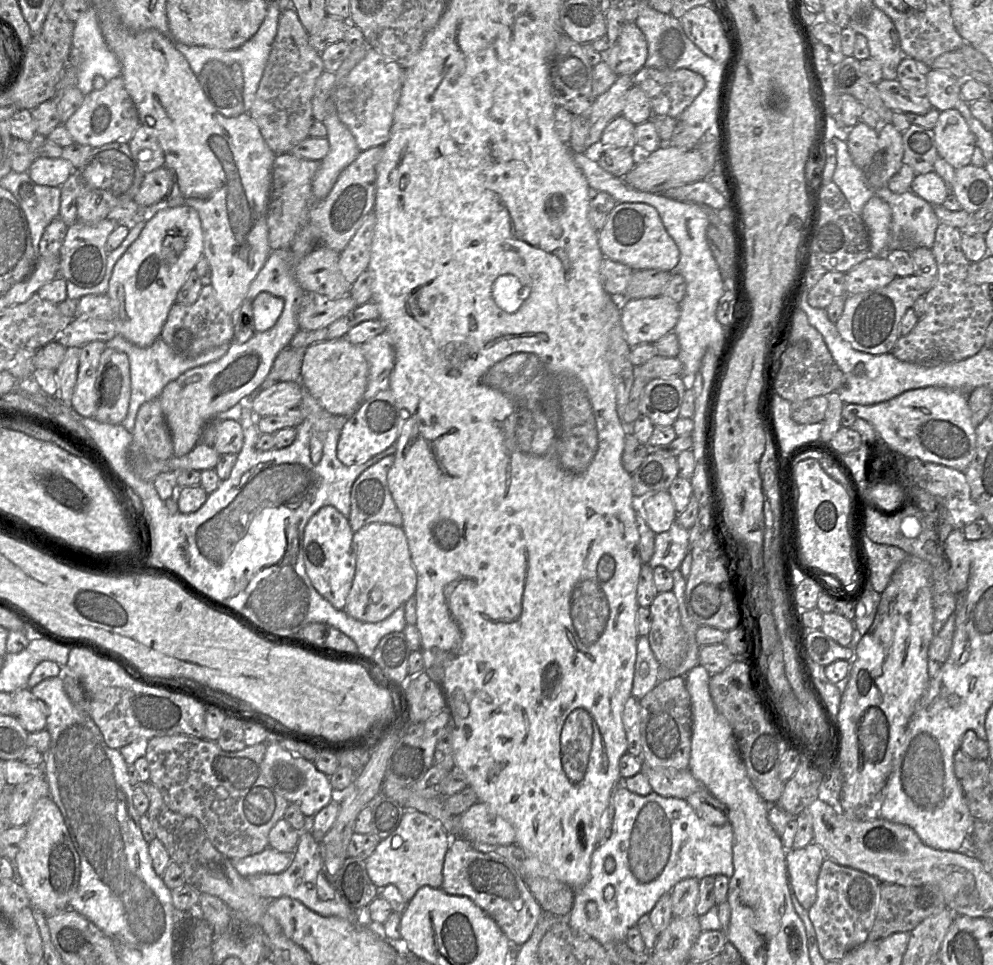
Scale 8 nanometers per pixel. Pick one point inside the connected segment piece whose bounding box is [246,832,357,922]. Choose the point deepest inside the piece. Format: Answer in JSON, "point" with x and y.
{"point":[304,880]}

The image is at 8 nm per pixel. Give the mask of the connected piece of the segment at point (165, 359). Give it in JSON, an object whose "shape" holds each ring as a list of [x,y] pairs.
{"shape":[[[117,335],[105,343],[106,347],[111,347],[118,351],[124,352],[129,359],[131,397],[127,416],[121,423],[121,425],[129,432],[134,430],[137,413],[140,407],[148,401],[159,398],[164,387],[168,383],[177,379],[180,375],[192,368],[202,366],[220,359],[227,353],[230,348],[230,343],[225,343],[218,347],[212,348],[196,357],[183,358],[174,354],[161,337],[159,337],[153,344],[148,347],[136,346],[121,335]]]}

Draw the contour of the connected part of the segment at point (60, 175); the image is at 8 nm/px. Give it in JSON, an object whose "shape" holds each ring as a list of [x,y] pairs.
{"shape":[[[60,157],[37,158],[27,172],[38,185],[60,187],[73,171],[72,163]]]}

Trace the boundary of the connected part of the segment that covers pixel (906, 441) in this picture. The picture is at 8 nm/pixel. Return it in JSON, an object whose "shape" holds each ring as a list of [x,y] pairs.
{"shape":[[[926,387],[906,391],[888,401],[874,405],[844,404],[842,410],[847,409],[857,418],[870,423],[881,441],[905,458],[943,465],[964,473],[973,460],[976,450],[976,427],[971,422],[967,396],[968,394],[955,390]]]}

